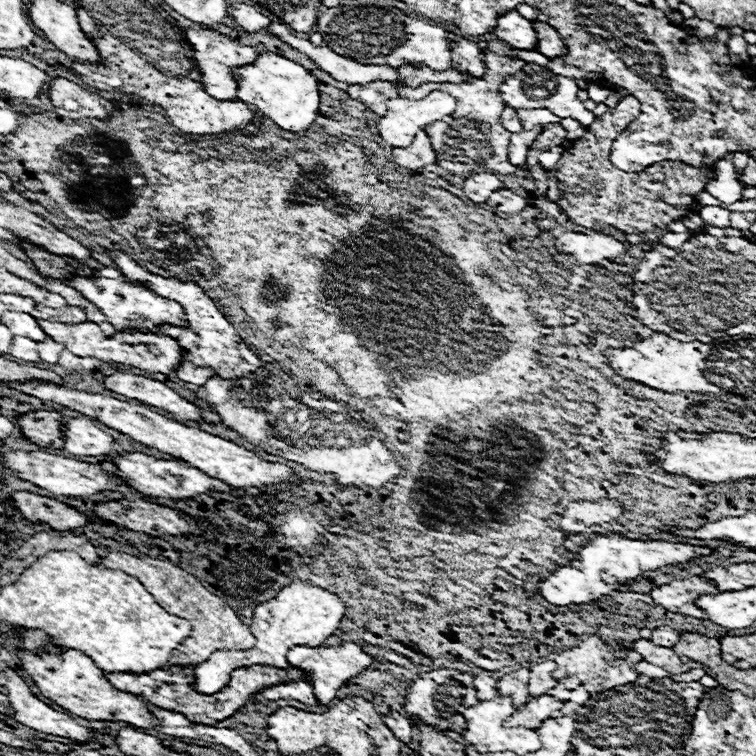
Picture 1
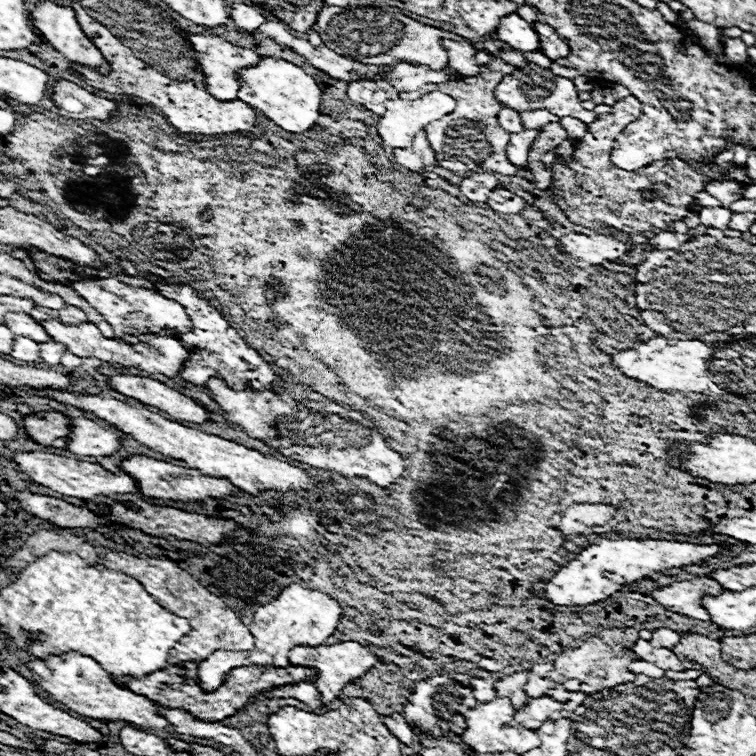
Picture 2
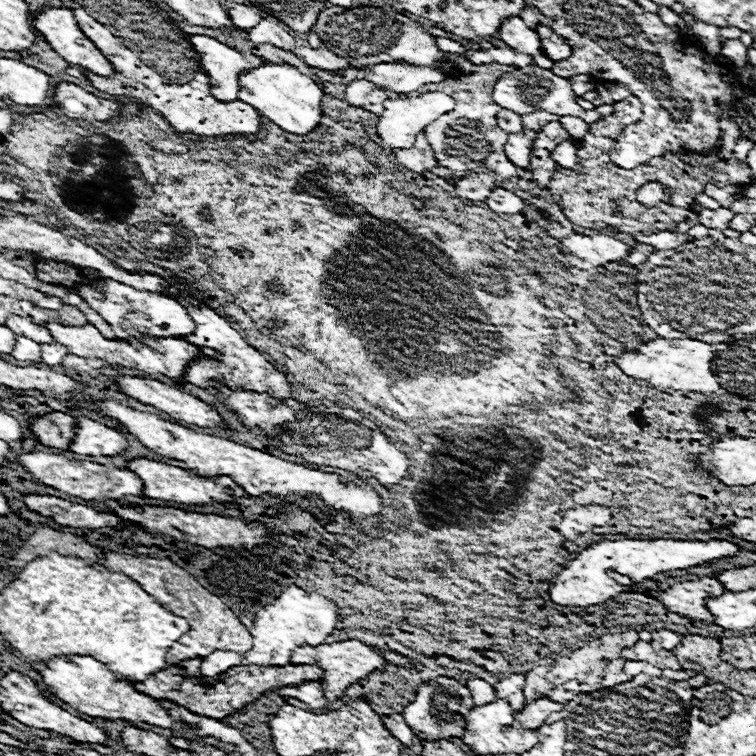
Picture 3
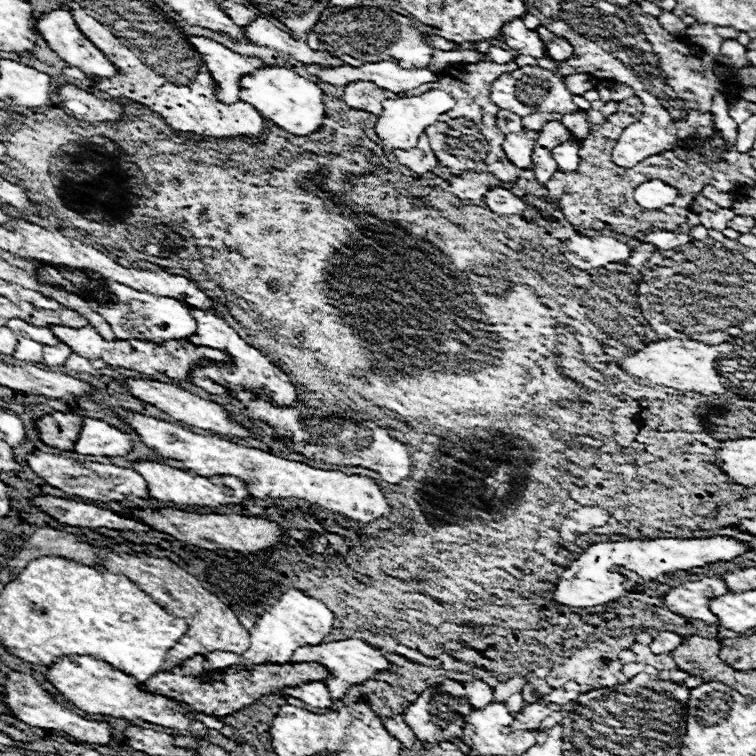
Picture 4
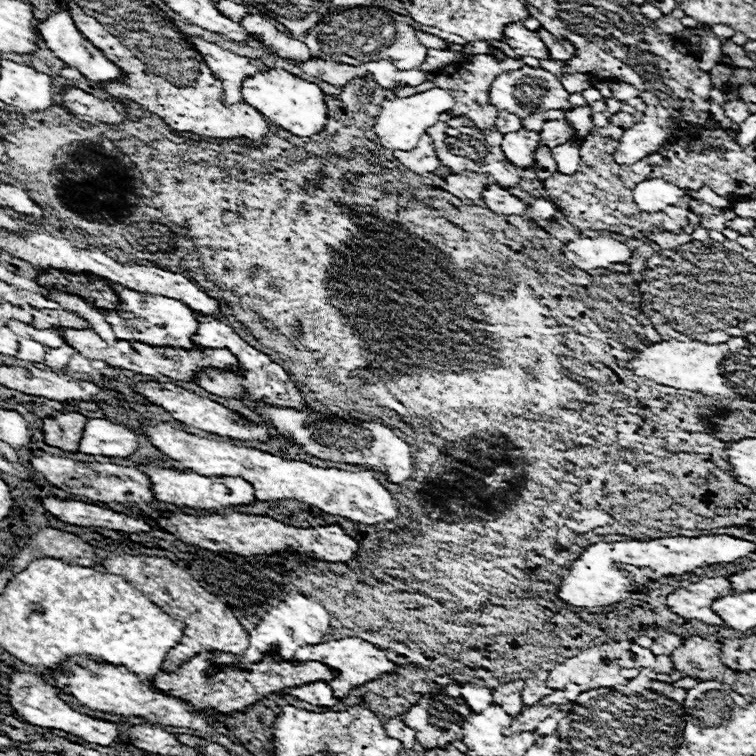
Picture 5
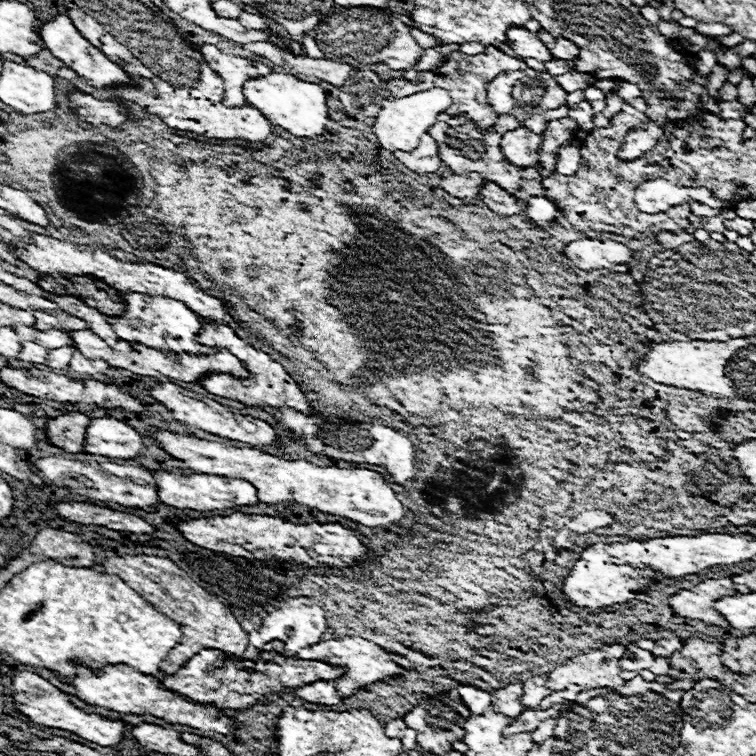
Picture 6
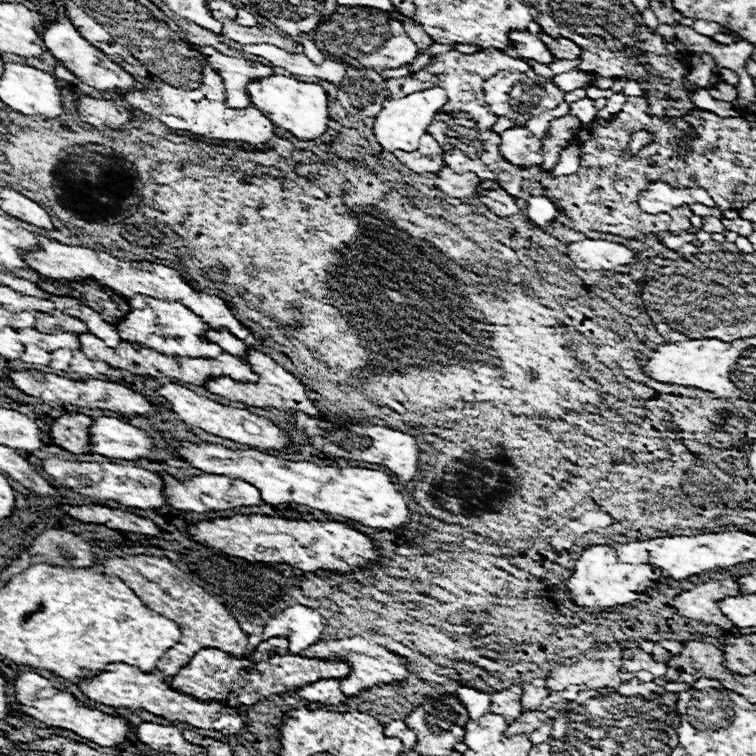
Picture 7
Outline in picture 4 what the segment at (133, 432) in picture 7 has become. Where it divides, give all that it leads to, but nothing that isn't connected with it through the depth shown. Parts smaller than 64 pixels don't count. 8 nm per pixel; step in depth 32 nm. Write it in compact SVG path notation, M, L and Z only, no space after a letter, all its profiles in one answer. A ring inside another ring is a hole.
M82 418L82 430L74 444L74 452L86 456L126 456L130 448L128 432L112 428L102 420Z

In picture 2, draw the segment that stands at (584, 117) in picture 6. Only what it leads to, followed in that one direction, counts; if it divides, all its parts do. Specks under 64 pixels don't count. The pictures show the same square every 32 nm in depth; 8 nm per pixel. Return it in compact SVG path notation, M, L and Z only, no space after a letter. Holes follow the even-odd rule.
M560 118L560 124L566 128L570 140L578 140L578 138L582 138L582 136L586 134L586 130L588 130L588 126L582 124L582 122L576 120L576 118Z

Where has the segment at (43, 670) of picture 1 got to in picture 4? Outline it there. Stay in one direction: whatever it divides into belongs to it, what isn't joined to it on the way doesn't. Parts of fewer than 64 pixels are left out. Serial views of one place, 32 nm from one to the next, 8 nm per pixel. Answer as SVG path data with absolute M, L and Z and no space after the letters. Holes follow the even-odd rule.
M74 654L74 656L58 658L50 666L46 666L44 680L50 682L64 700L68 700L72 706L88 714L104 714L104 716L126 718L126 720L144 720L150 724L176 728L176 730L202 730L204 728L200 722L190 722L182 714L182 704L178 704L176 700L152 696L140 690L138 680L122 674L120 670L112 670L108 664L94 660L92 656Z

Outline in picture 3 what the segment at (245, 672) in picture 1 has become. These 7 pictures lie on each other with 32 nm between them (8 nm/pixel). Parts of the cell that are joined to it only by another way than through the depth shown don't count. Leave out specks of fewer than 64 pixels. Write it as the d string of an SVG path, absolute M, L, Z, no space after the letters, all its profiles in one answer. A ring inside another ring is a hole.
M200 658L188 660L188 668L182 666L170 666L168 670L160 670L156 674L150 674L146 680L134 680L134 688L142 694L148 694L150 698L156 700L166 700L176 706L184 706L192 714L222 720L226 716L232 716L236 710L244 708L246 704L254 702L260 698L264 692L300 684L300 682L310 682L310 680L320 680L320 668L316 666L284 666L284 668L260 668L260 666L240 666L240 668L230 668L228 676L224 676L224 684L216 684L216 688L204 688L200 684Z

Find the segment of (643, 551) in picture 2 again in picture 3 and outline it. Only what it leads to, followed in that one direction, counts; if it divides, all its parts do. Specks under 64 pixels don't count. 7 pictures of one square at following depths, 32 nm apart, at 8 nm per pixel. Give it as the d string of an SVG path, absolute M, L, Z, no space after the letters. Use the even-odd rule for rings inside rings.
M600 540L578 554L576 560L572 560L562 572L550 582L548 594L550 600L560 604L560 606L594 606L602 604L616 594L624 592L626 586L614 582L606 572L618 572L620 576L626 576L632 584L644 580L644 578L654 578L660 572L666 570L686 570L690 566L700 566L708 560L714 558L724 558L724 556L734 556L738 550L736 544L726 542L726 540L712 540L712 542L688 542L688 540Z

